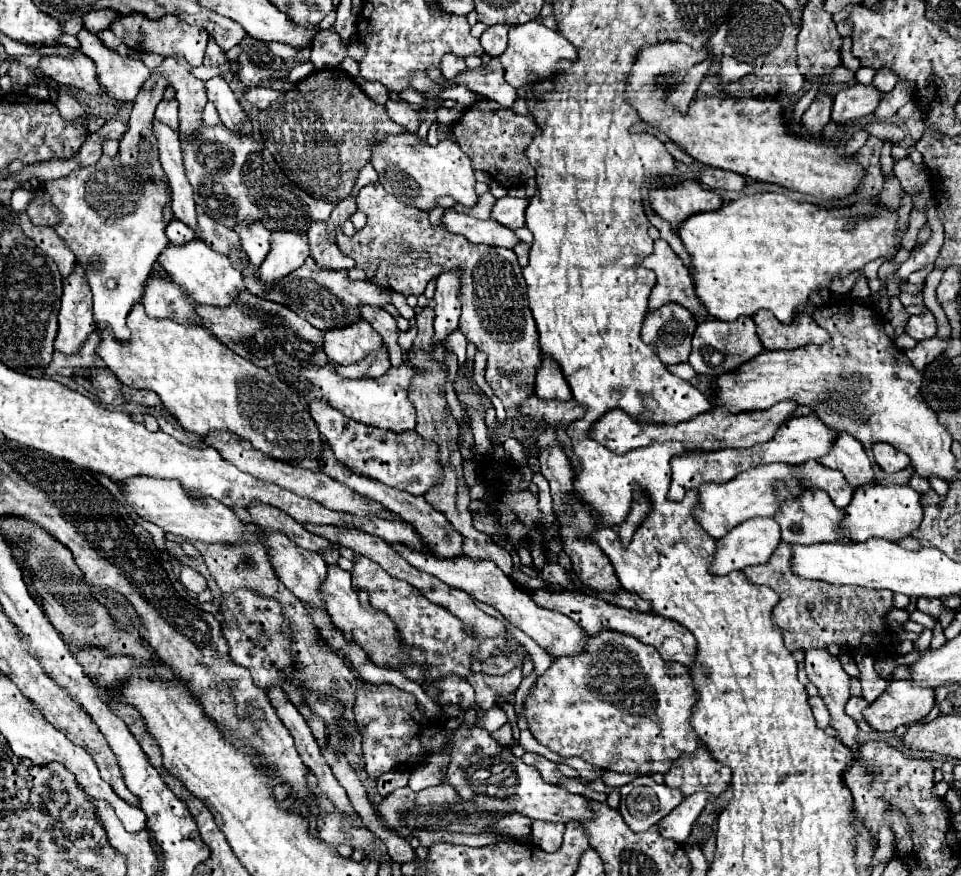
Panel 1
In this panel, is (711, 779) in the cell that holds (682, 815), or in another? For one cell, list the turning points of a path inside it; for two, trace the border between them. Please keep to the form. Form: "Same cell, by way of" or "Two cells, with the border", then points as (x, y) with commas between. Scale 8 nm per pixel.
Two cells, with the border (684, 797), (694, 794), (700, 787), (706, 787), (710, 790), (709, 803), (706, 805), (705, 811), (695, 822), (694, 827), (696, 829)

